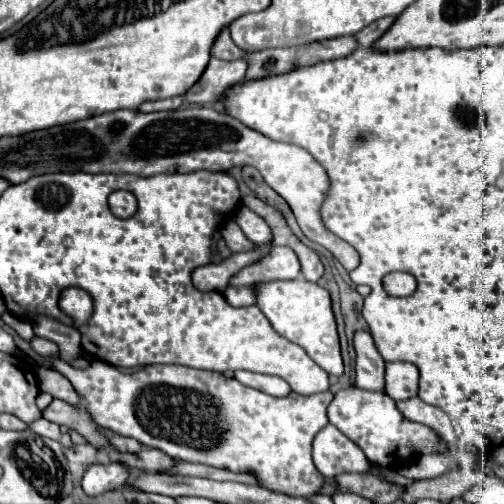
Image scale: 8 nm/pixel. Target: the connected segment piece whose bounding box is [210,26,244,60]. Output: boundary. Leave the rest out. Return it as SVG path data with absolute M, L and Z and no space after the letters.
M228 26L214 40L210 54L212 54L212 58L220 58L220 60L230 60L230 58L244 56L244 52L240 52L240 48L236 48L236 44L230 40L230 28Z

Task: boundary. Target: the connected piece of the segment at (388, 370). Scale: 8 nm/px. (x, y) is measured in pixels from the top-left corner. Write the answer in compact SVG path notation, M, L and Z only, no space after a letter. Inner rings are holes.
M388 362L385 366L385 392L400 401L418 393L419 371L409 362Z

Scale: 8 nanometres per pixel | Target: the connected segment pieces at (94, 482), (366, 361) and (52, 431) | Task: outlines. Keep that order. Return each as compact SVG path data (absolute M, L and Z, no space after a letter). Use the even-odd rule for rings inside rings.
M108 462L108 464L92 464L88 466L82 488L88 496L98 496L108 490L120 488L128 478L128 468L120 462Z
M358 330L354 334L354 350L356 350L354 386L372 392L384 392L384 358L376 350L372 336L364 330Z
M40 418L38 422L32 422L32 424L30 424L30 430L34 430L34 432L40 434L40 436L54 438L54 440L60 440L60 436L62 436L60 426L54 424L54 422L50 422L50 420L46 420L46 418Z

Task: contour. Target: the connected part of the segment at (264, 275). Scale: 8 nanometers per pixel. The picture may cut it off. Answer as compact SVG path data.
M272 246L264 258L236 272L230 278L228 286L252 286L256 282L292 280L298 276L300 276L300 264L294 250L288 246Z

